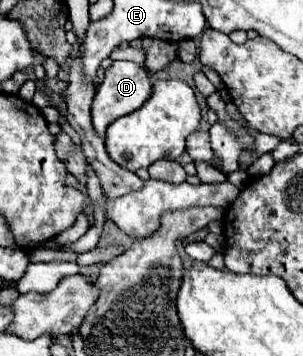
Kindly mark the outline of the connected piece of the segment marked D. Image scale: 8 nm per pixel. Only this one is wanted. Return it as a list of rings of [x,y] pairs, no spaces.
[[[114,61],[110,69],[106,69],[104,81],[98,85],[94,103],[92,103],[92,123],[100,137],[104,137],[106,127],[116,121],[122,115],[128,115],[136,109],[140,109],[148,97],[152,95],[152,75],[146,67],[130,63],[130,61]]]

